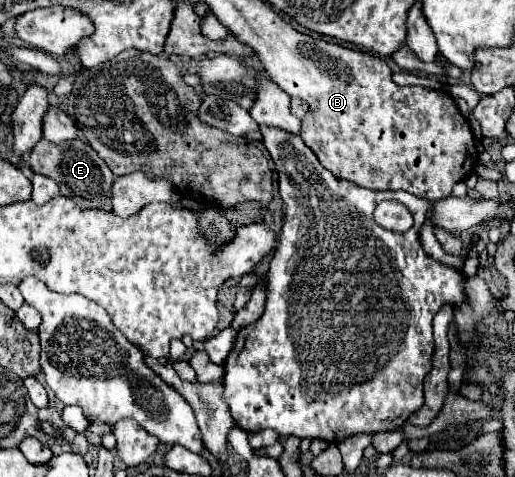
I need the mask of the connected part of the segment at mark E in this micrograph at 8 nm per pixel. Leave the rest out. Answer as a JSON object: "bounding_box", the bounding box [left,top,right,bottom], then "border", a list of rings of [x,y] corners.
{"bounding_box":[30,140,114,210],"border":[[[40,140],[32,154],[30,154],[30,166],[36,174],[48,176],[56,180],[62,196],[74,200],[82,208],[96,208],[96,210],[110,210],[110,188],[114,182],[114,174],[110,168],[102,162],[102,158],[94,152],[94,148],[82,140],[62,142],[62,144],[50,144],[48,140]]]}

